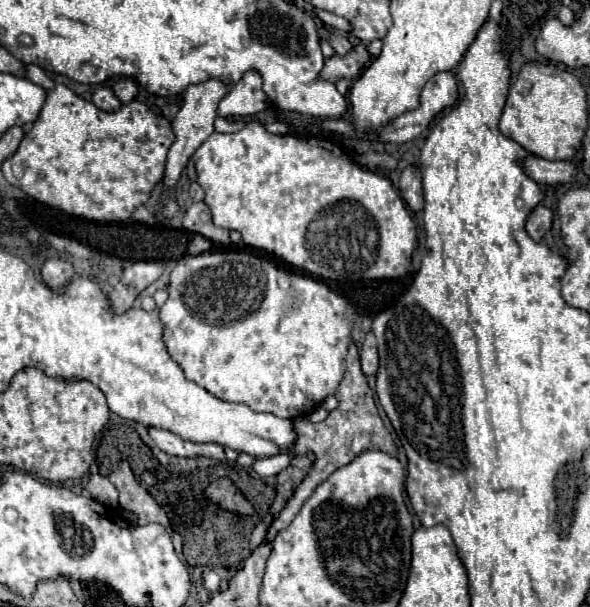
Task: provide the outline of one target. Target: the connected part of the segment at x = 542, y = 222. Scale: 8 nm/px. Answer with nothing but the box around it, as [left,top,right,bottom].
[525,206,553,242]

